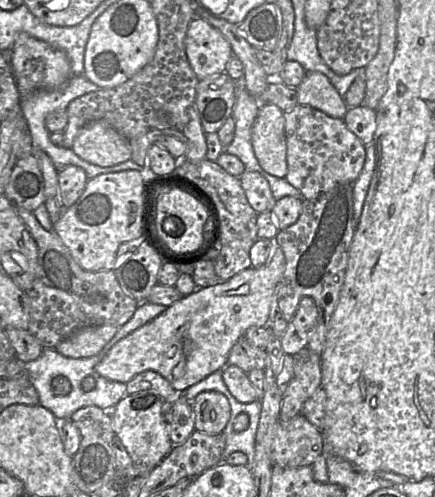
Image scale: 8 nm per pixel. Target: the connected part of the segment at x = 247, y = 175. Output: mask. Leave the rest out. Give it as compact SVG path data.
M244 171L240 184L249 204L258 213L271 211L276 203L269 182L256 171Z

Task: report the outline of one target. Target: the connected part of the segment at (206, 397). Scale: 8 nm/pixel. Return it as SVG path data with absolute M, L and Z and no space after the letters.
M219 392L199 393L192 402L195 431L207 435L222 433L231 416L228 399Z

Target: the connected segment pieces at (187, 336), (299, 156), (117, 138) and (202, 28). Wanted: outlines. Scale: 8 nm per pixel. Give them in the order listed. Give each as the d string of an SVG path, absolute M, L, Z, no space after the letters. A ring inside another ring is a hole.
M275 241L273 253L264 265L247 268L227 281L206 288L197 288L190 295L183 296L163 313L119 340L95 366L96 372L109 380L127 383L138 374L151 370L164 377L175 390L186 390L228 365L229 351L245 335L249 327L264 327L274 320L277 311L276 287L283 277L285 266L284 253Z
M296 105L293 110L289 112L284 112L285 118L285 136L286 136L286 146L287 146L287 174L285 179L295 188L299 189L302 195L303 200L313 200L318 198L321 194L331 190L338 184L343 183L354 183L354 181L359 176L364 162L365 162L365 145L357 138L355 134L353 134L345 125L343 119L332 118L325 114L324 112L317 110L308 105Z
M106 120L85 125L76 135L72 150L83 160L110 167L131 159L129 142Z
M194 18L185 37L185 49L189 64L198 80L225 73L226 65L233 56L228 39L203 18Z

